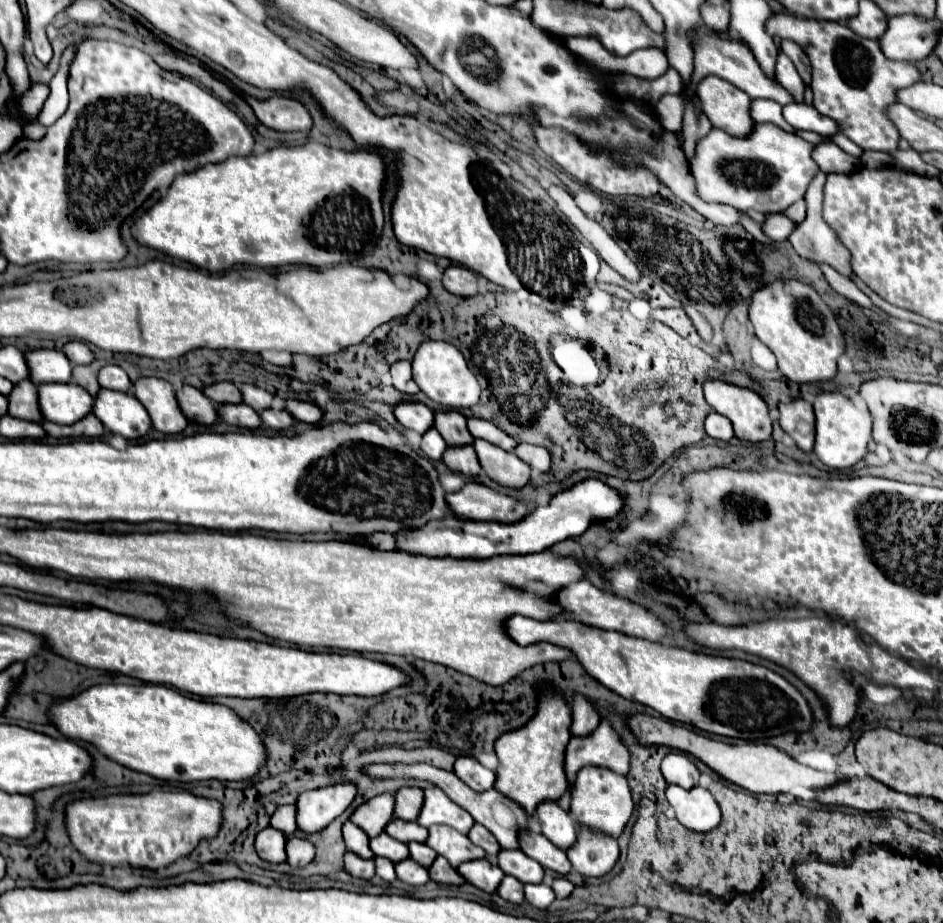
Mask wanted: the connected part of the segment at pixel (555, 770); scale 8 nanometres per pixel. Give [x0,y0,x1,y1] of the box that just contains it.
[494,694,570,814]

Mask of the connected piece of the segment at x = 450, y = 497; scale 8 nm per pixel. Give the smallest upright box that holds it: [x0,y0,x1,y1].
[446,484,526,522]

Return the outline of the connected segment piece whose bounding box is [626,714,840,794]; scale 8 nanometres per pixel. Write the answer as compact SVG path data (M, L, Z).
M634 714L626 718L626 724L630 732L636 736L636 740L642 746L668 746L680 752L686 752L698 760L702 760L708 768L712 768L716 774L720 774L724 780L754 792L754 794L778 794L778 792L792 792L796 788L816 790L822 786L830 786L834 778L840 778L838 774L820 772L814 768L808 768L796 760L792 760L788 754L780 752L774 746L766 744L726 744L720 740L710 740L708 736L702 736L686 726L676 726L674 722L666 722L664 718L654 718L648 714Z

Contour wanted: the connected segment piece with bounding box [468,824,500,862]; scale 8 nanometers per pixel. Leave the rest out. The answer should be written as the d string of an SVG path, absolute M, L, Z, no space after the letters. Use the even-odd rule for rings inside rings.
M474 824L472 826L472 830L468 832L468 838L476 844L476 846L480 846L480 848L484 848L486 850L486 854L488 854L488 858L494 862L494 858L496 858L496 854L500 852L500 846L498 846L498 842L496 842L496 838L484 828L484 826L480 826L480 824Z

